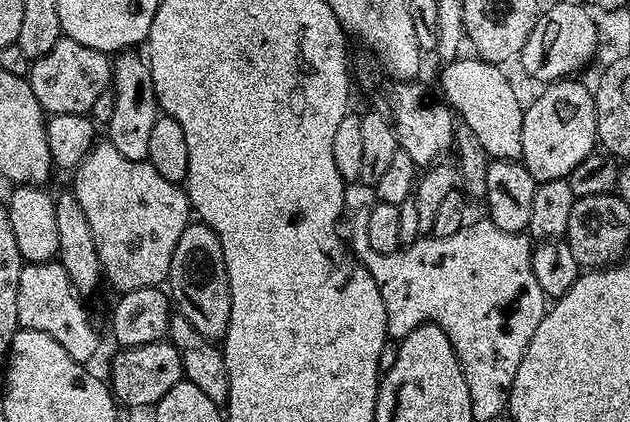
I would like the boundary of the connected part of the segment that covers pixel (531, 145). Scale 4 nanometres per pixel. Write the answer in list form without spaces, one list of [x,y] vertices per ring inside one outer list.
[[[560,79],[547,89],[532,105],[523,110],[521,123],[521,160],[536,183],[565,179],[590,153],[597,149],[597,119],[595,95],[579,79]]]

